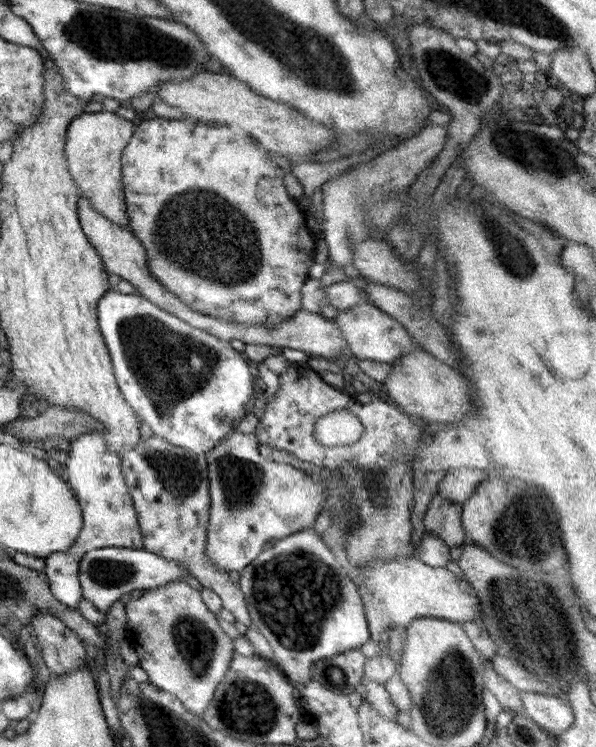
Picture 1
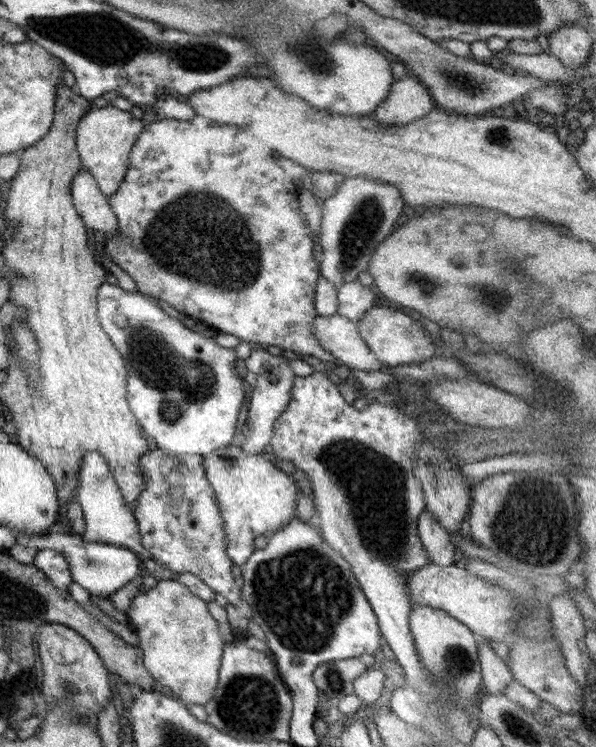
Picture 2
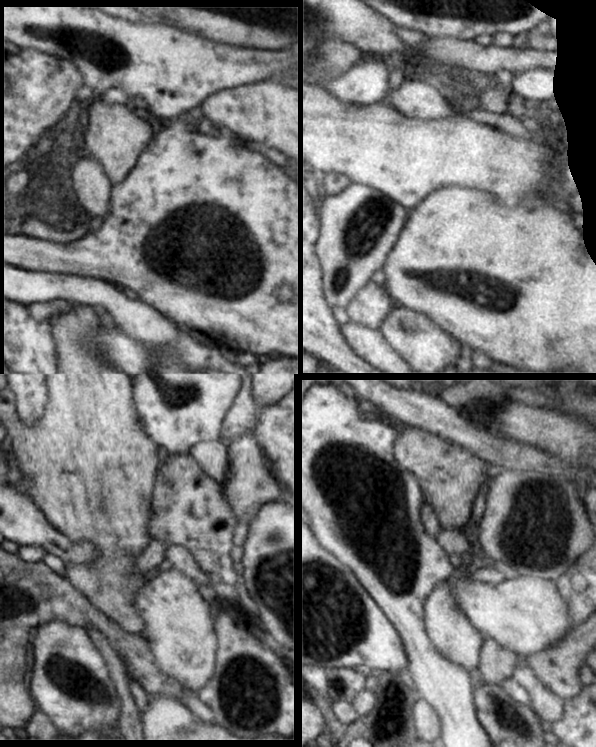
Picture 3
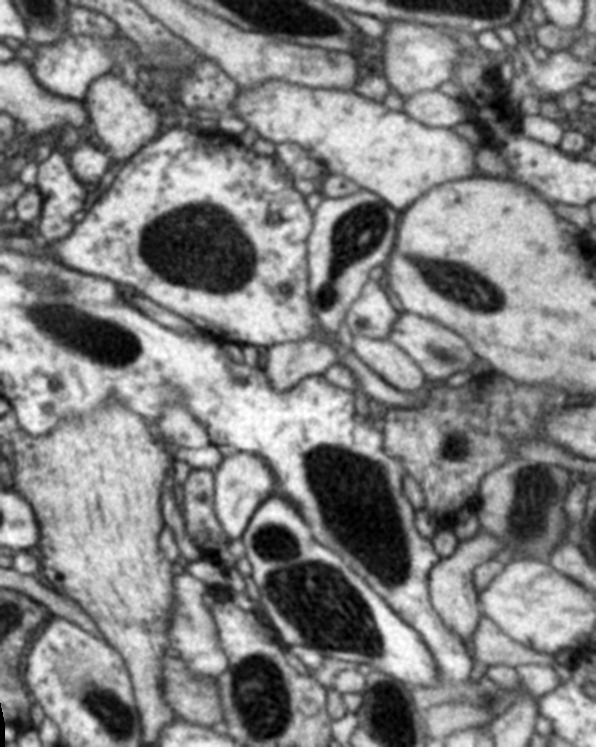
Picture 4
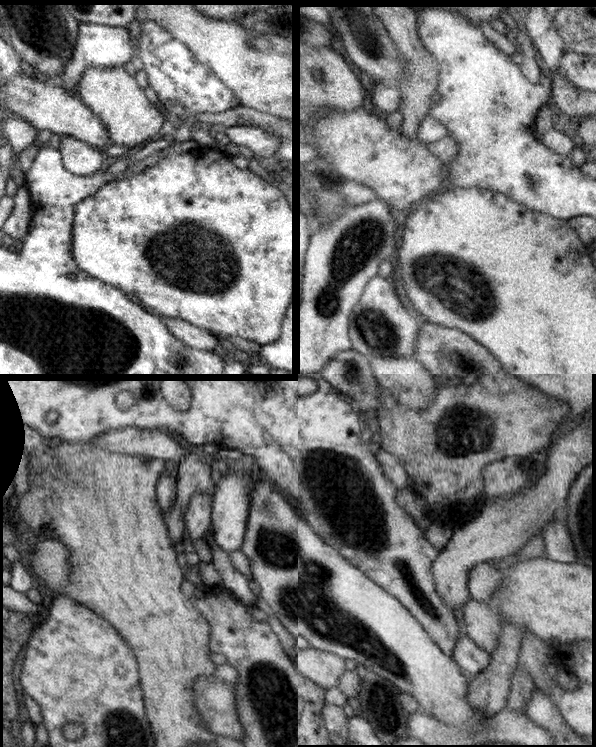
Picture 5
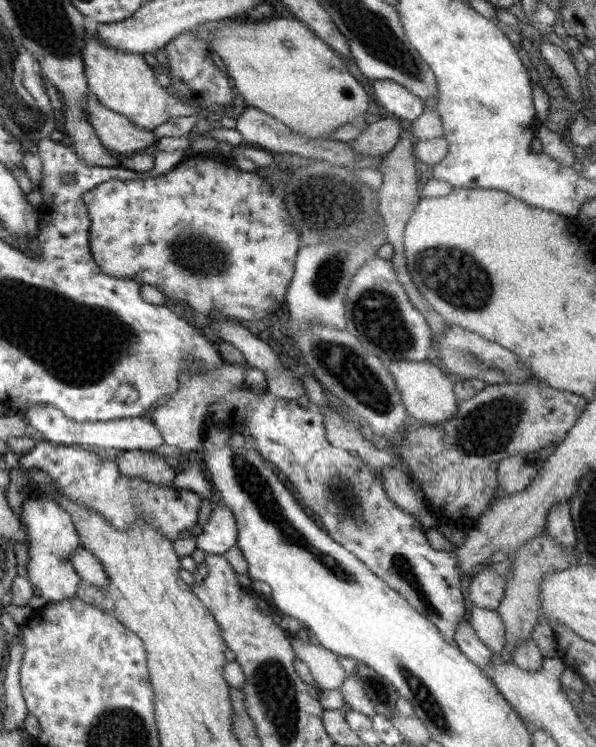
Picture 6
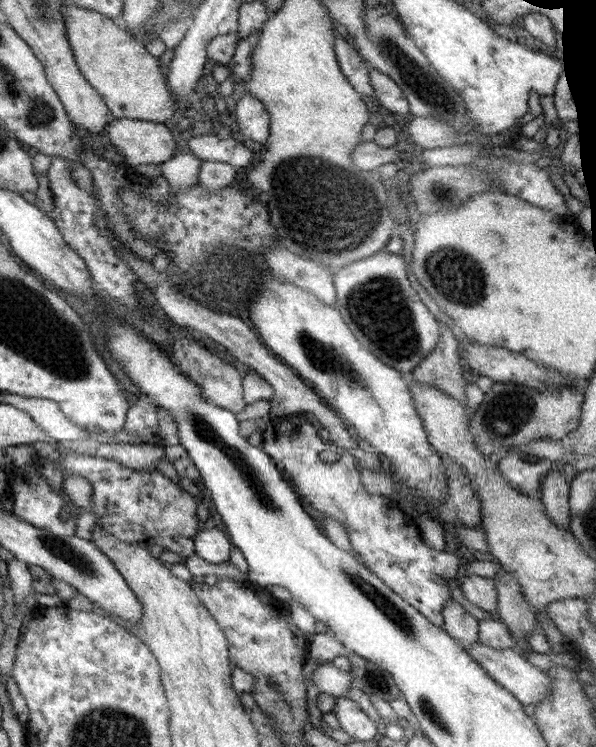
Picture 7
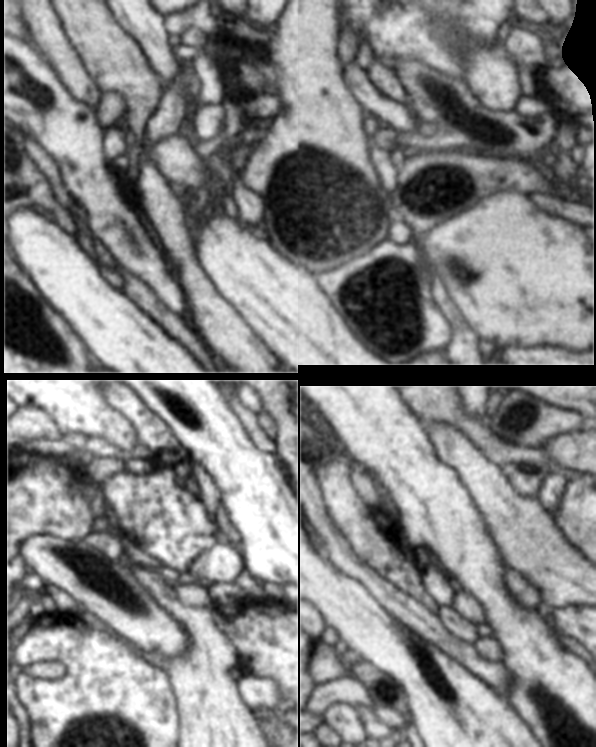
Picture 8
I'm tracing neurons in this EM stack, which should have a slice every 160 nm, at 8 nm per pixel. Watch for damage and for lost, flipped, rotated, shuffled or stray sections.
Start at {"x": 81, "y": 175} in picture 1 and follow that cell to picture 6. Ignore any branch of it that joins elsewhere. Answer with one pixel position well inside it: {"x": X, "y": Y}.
{"x": 121, "y": 81}

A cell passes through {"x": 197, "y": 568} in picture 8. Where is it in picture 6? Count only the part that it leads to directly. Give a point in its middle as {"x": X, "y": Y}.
{"x": 219, "y": 535}

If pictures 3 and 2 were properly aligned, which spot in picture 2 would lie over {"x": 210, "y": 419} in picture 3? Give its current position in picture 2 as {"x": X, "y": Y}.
{"x": 214, "y": 427}

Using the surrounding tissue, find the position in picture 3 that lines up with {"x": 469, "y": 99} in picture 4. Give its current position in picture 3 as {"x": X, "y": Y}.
{"x": 474, "y": 98}

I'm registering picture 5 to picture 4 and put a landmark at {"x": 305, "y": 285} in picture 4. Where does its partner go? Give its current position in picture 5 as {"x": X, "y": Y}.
{"x": 307, "y": 292}

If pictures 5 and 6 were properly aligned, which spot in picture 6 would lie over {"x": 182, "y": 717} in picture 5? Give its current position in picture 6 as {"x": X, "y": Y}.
{"x": 180, "y": 710}

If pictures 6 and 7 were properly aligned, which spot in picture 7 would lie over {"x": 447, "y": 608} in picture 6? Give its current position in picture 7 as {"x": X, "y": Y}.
{"x": 447, "y": 608}

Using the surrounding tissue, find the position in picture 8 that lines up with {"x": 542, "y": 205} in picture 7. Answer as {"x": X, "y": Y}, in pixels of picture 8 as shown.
{"x": 540, "y": 196}

